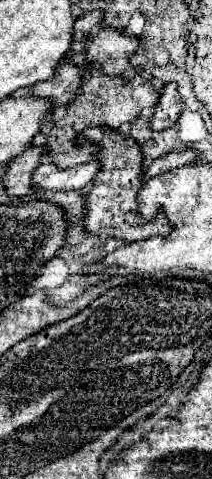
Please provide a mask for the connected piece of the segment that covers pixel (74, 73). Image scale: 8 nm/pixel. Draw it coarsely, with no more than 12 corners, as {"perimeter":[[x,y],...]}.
{"perimeter":[[61,62],[57,74],[31,86],[29,96],[45,98],[53,110],[77,96],[81,68]]}

